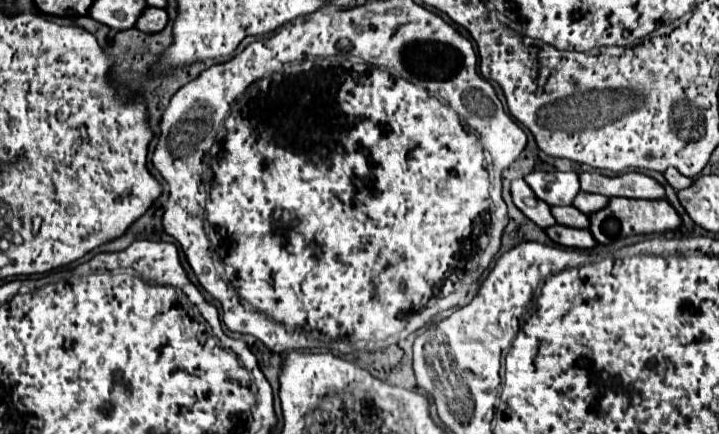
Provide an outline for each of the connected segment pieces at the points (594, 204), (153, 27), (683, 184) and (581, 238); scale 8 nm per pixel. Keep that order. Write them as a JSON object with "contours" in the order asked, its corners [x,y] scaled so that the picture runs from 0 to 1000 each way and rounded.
{"contours":[[[[805,442],[803,461],[797,461],[797,475],[805,479],[811,493],[822,493],[830,488],[833,479],[841,479],[847,465],[847,456],[836,452],[836,447],[819,447],[819,442]]],[[[207,14],[207,18],[196,32],[196,41],[191,46],[191,65],[193,65],[196,74],[216,78],[216,74],[224,74],[224,69],[229,65],[232,46],[235,46],[235,37],[232,37],[229,23],[224,23],[224,18],[210,18],[210,14]]],[[[928,387],[925,396],[922,396],[922,406],[925,406],[925,415],[939,433],[939,438],[950,438],[950,433],[955,433],[964,415],[961,410],[955,410],[955,406],[950,406],[944,392],[939,392],[939,387]]],[[[772,516],[769,525],[761,525],[758,535],[772,562],[786,567],[786,571],[814,576],[814,571],[825,571],[830,562],[819,530],[805,530],[805,525],[791,525],[791,521]]]]}

